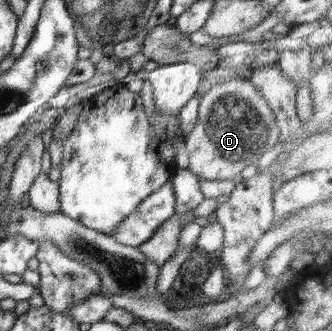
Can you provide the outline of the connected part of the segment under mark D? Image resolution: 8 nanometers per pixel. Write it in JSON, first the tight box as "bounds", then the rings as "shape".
{"bounds":[183,79,279,181],"shape":[[[249,79],[230,80],[222,84],[216,84],[200,97],[198,108],[198,120],[195,127],[183,138],[185,149],[189,153],[188,168],[200,179],[207,181],[232,180],[247,167],[259,162],[259,159],[271,148],[278,146],[279,126],[275,124],[273,110],[261,97],[255,86]]]}

